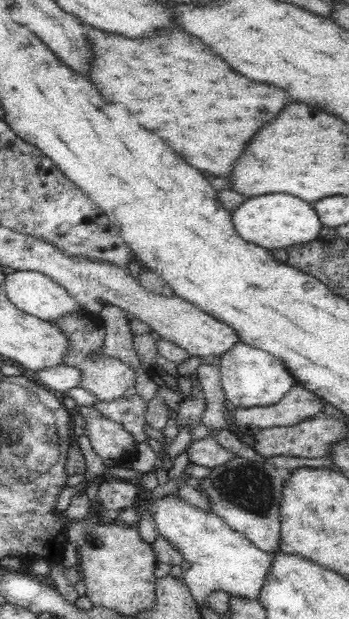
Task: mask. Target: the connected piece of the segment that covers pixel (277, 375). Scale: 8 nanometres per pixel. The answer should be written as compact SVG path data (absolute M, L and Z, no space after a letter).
M236 343L219 359L219 375L226 400L238 407L269 406L278 403L296 383L280 360L246 343Z

